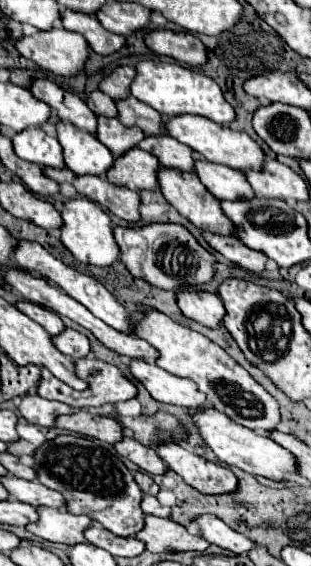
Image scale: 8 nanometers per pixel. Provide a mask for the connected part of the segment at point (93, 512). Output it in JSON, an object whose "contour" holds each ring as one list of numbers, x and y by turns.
{"contour":[[60,434,52,440,46,440,34,452,34,460,38,482,58,490,66,498,66,510,70,514,84,514,118,536,134,536,138,530,142,530,142,490,138,490,130,470,110,446,84,436]]}

